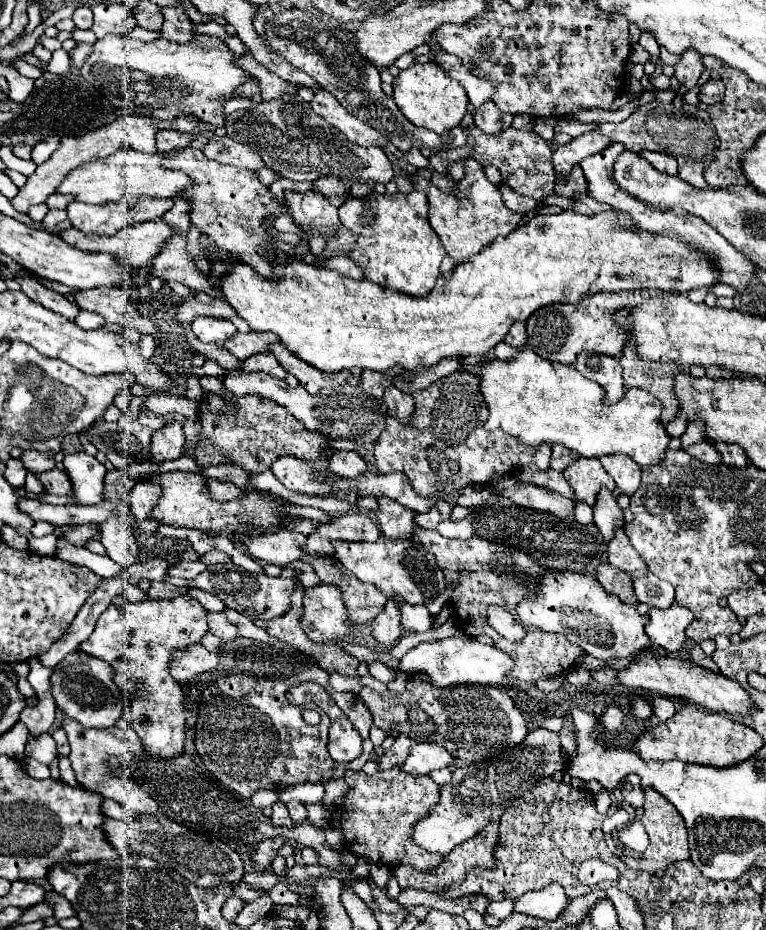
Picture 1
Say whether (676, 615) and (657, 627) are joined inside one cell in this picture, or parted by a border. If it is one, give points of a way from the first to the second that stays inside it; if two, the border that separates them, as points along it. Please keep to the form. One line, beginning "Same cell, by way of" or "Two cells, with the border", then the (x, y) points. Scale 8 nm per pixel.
Same cell, by way of (666, 620)

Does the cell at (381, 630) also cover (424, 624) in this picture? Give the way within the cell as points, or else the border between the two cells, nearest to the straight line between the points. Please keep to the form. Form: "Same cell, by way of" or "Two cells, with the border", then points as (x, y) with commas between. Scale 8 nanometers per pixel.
Two cells, with the border (402, 602), (401, 604), (397, 605), (397, 609), (400, 611), (400, 622), (404, 634)

